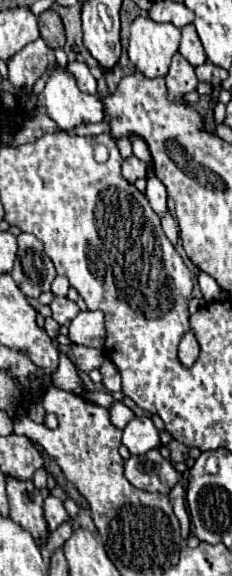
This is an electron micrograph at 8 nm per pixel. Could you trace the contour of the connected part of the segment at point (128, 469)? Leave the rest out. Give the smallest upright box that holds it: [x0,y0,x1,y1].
[125,450,179,494]

